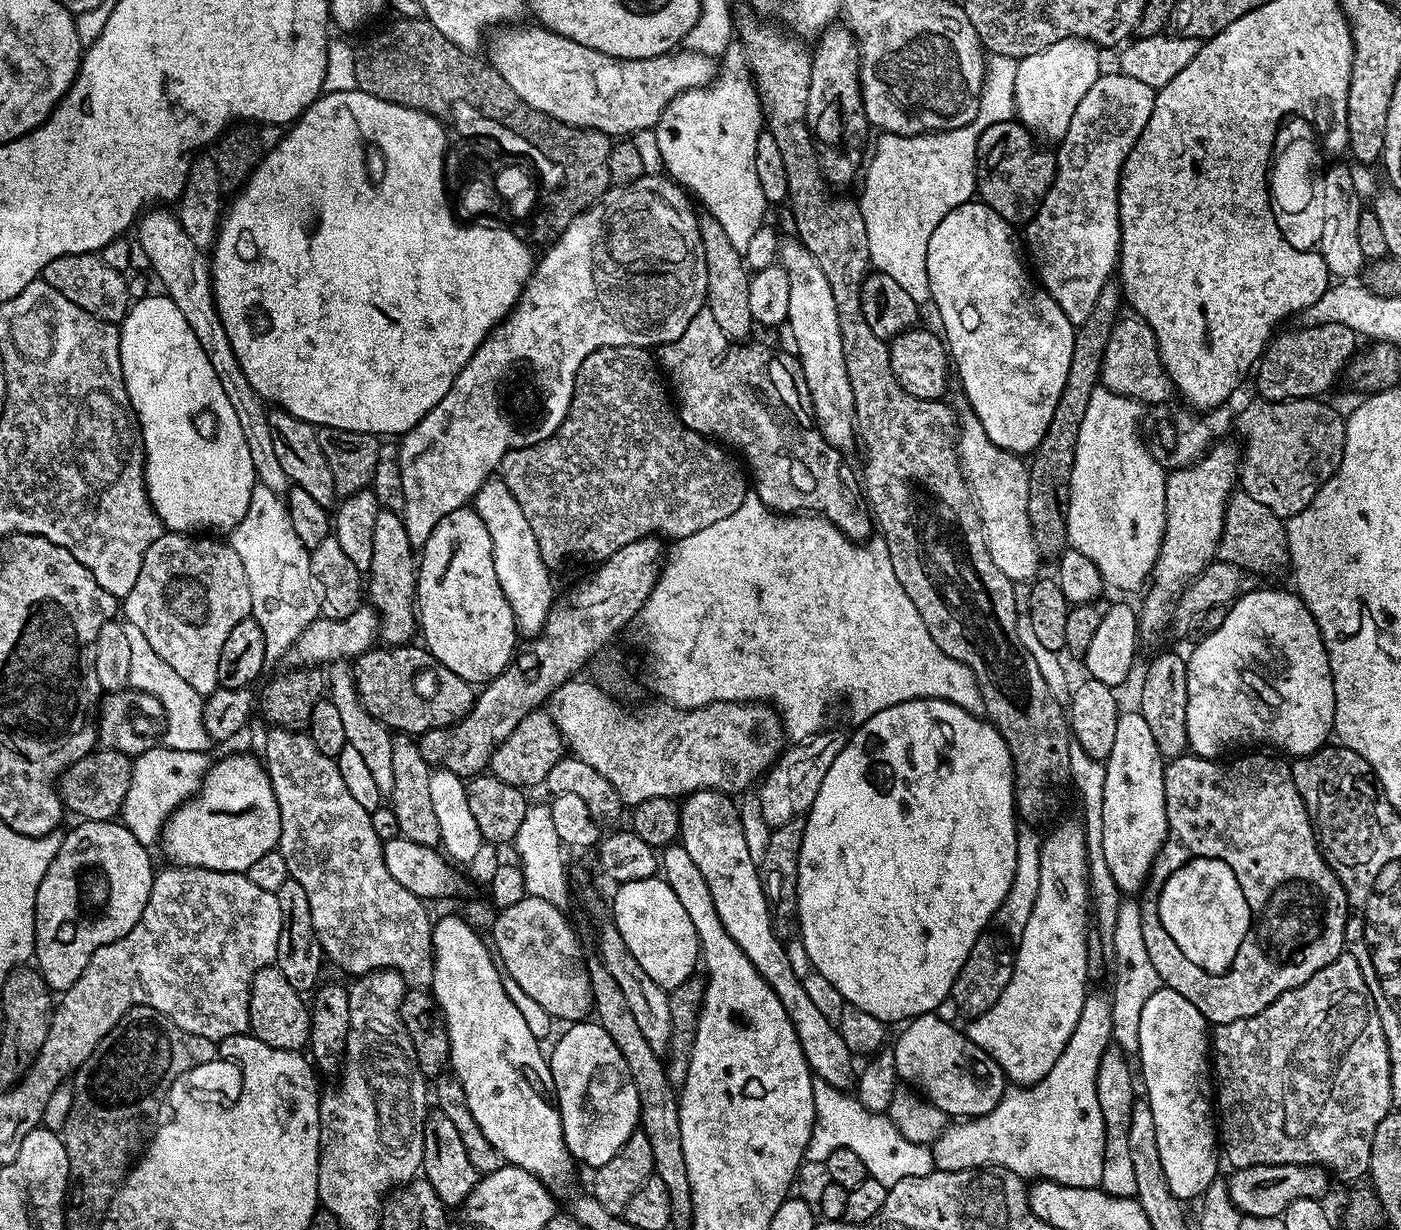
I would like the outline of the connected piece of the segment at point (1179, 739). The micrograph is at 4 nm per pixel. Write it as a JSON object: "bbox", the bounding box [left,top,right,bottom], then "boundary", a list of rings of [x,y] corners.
{"bbox":[1138,652,1189,761],"boundary":[[[1160,652],[1148,664],[1144,672],[1144,685],[1140,688],[1140,704],[1138,710],[1142,718],[1146,718],[1150,731],[1154,733],[1154,742],[1158,742],[1158,750],[1165,761],[1175,756],[1183,756],[1189,751],[1188,731],[1186,730],[1186,706],[1188,705],[1188,666],[1185,657],[1176,652]]]}

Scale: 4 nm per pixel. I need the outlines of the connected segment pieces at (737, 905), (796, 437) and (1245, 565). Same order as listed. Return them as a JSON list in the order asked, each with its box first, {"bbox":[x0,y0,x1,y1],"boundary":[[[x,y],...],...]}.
[{"bbox":[679,792,857,1093],"boundary":[[[693,792],[679,805],[679,843],[684,845],[684,852],[690,854],[694,866],[702,870],[702,878],[706,878],[706,886],[710,886],[710,898],[714,898],[714,910],[718,910],[718,918],[722,918],[726,934],[738,942],[760,977],[770,985],[774,994],[778,994],[782,1010],[786,1010],[812,1067],[813,1077],[847,1093],[857,1083],[857,1061],[842,1040],[839,1027],[826,1018],[826,1014],[820,1013],[818,1006],[814,1006],[814,1001],[806,994],[802,977],[794,974],[790,958],[786,958],[786,944],[774,927],[758,862],[750,858],[750,850],[746,847],[740,809],[735,803],[732,805],[732,800],[731,795],[723,792]]]},{"bbox":[658,306,874,542],"boundary":[[[705,306],[698,314],[694,314],[694,318],[690,318],[690,326],[686,326],[686,330],[682,330],[682,338],[678,338],[669,344],[660,345],[658,349],[658,364],[662,369],[663,375],[666,377],[667,383],[670,385],[671,391],[674,393],[674,400],[678,405],[680,421],[685,424],[687,428],[698,433],[699,436],[715,438],[721,445],[727,446],[729,449],[737,448],[737,450],[732,450],[735,450],[742,457],[743,463],[746,465],[747,471],[754,481],[755,495],[759,496],[760,501],[767,505],[768,508],[772,509],[772,511],[781,514],[800,514],[803,512],[819,514],[823,516],[824,519],[829,520],[836,528],[846,533],[851,540],[857,542],[867,541],[869,537],[873,535],[871,532],[874,532],[874,517],[866,499],[865,489],[858,479],[857,469],[855,472],[855,470],[844,461],[847,460],[845,453],[828,443],[828,439],[820,433],[819,427],[813,423],[814,413],[812,411],[812,398],[799,359],[797,359],[795,355],[784,352],[779,347],[767,348],[764,344],[752,343],[753,342],[733,342],[729,340],[726,334],[722,334],[722,326],[718,326],[718,322],[714,322],[714,314],[710,314],[710,310]]]},{"bbox":[1218,490,1290,576],"boundary":[[[1242,490],[1237,491],[1228,501],[1218,556],[1219,559],[1245,573],[1261,572],[1262,575],[1268,576],[1271,572],[1278,571],[1283,564],[1287,565],[1290,560],[1285,521],[1276,516],[1274,510],[1262,506],[1262,502],[1250,498]]]}]

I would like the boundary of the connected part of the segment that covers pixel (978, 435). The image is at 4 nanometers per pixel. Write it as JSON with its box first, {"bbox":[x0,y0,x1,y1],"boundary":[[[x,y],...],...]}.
{"bbox":[956,410,1042,581],"boundary":[[[971,410],[961,411],[958,416],[958,431],[956,434],[956,452],[960,456],[960,469],[964,472],[964,480],[968,490],[976,502],[976,510],[980,514],[980,524],[984,527],[984,537],[990,550],[990,558],[994,558],[994,566],[1006,574],[1006,578],[1015,581],[1033,581],[1037,579],[1042,563],[1038,546],[1034,542],[1034,534],[1030,524],[1030,478],[1028,464],[1017,453],[1009,452],[1007,448],[996,446],[982,430],[982,422]]]}

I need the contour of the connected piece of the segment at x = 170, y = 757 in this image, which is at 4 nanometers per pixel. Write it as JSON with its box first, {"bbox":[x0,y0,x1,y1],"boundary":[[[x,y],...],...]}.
{"bbox":[118,746,210,846],"boundary":[[[157,746],[146,750],[132,760],[130,786],[118,813],[119,819],[145,846],[159,841],[165,820],[184,803],[200,791],[204,775],[210,767],[208,752],[174,750],[167,746]]]}

